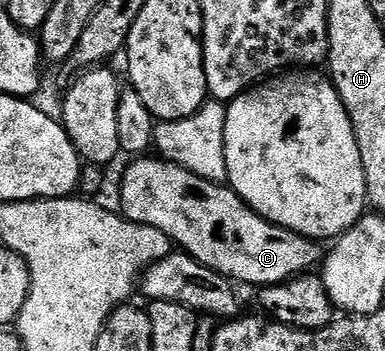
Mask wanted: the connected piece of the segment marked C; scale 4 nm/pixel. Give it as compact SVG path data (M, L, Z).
M143 155L131 159L126 173L122 176L122 208L121 215L126 219L152 226L160 230L170 239L171 245L177 246L186 255L218 272L231 282L242 284L282 284L283 281L301 276L314 263L320 260L319 245L308 236L290 232L287 228L268 222L260 214L256 214L235 194L233 188L225 183L214 183L197 176L184 166L173 164L171 160L159 158L157 155Z

